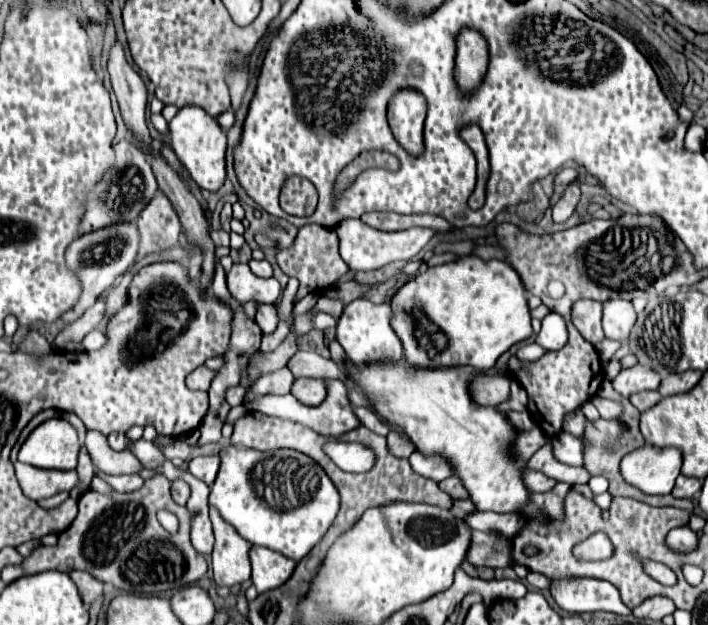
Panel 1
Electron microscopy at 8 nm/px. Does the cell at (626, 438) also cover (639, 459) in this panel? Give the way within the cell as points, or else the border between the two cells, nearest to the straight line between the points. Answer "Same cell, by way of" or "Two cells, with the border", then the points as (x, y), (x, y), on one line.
Two cells, with the border (645, 444), (642, 448), (638, 448), (624, 456), (622, 463), (620, 463), (622, 476), (628, 484), (635, 486), (646, 494), (663, 495)

